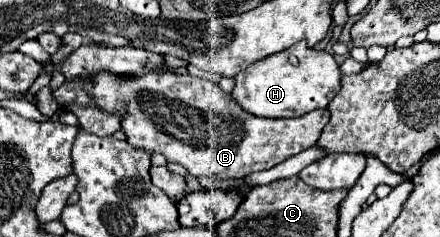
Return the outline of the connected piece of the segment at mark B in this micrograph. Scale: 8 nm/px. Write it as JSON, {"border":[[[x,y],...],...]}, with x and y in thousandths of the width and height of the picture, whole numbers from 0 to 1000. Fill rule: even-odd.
{"border":[[[370,291],[370,308],[343,308],[334,325],[298,325],[275,333],[252,308],[225,308],[202,342],[161,342],[120,384],[120,409],[143,451],[148,426],[175,426],[175,443],[230,443],[243,468],[280,468],[280,553],[289,595],[339,646],[366,646],[380,679],[411,688],[443,747],[475,755],[548,755],[566,730],[616,713],[630,688],[648,679],[661,654],[675,654],[720,603],[734,536],[748,511],[743,460],[720,460],[693,477],[689,494],[666,502],[602,502],[561,477],[534,418],[525,435],[520,401],[489,367],[484,350],[434,325],[434,316],[398,316],[389,291]]]}

